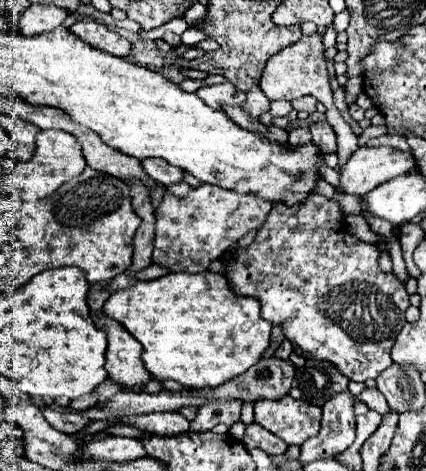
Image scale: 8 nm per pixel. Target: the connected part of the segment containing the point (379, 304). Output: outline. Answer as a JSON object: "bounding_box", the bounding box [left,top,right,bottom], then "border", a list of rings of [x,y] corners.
{"bounding_box":[226,193,410,381],"border":[[[312,193],[302,205],[296,205],[296,207],[286,207],[282,203],[276,203],[266,219],[266,223],[262,225],[262,229],[256,233],[256,239],[250,247],[246,249],[240,249],[236,247],[234,249],[238,253],[236,261],[232,261],[228,267],[226,267],[226,277],[232,285],[232,289],[238,293],[238,295],[250,295],[250,297],[256,297],[262,301],[262,317],[268,319],[272,325],[280,325],[282,327],[282,333],[284,337],[294,345],[296,353],[300,353],[304,359],[316,359],[316,361],[328,361],[332,365],[336,365],[336,369],[340,369],[340,373],[344,373],[344,377],[352,379],[352,381],[366,381],[366,379],[376,379],[386,367],[392,365],[392,357],[390,357],[390,351],[392,351],[392,341],[396,341],[396,333],[400,333],[400,329],[404,327],[406,323],[406,309],[410,307],[410,301],[408,301],[408,293],[404,289],[404,283],[398,281],[398,277],[394,273],[384,273],[378,265],[378,257],[382,255],[382,251],[376,247],[376,245],[368,245],[364,241],[360,241],[358,237],[354,237],[348,227],[346,227],[346,221],[344,221],[344,211],[340,207],[338,201],[334,199],[328,199],[324,195],[318,195],[318,193]]]}

